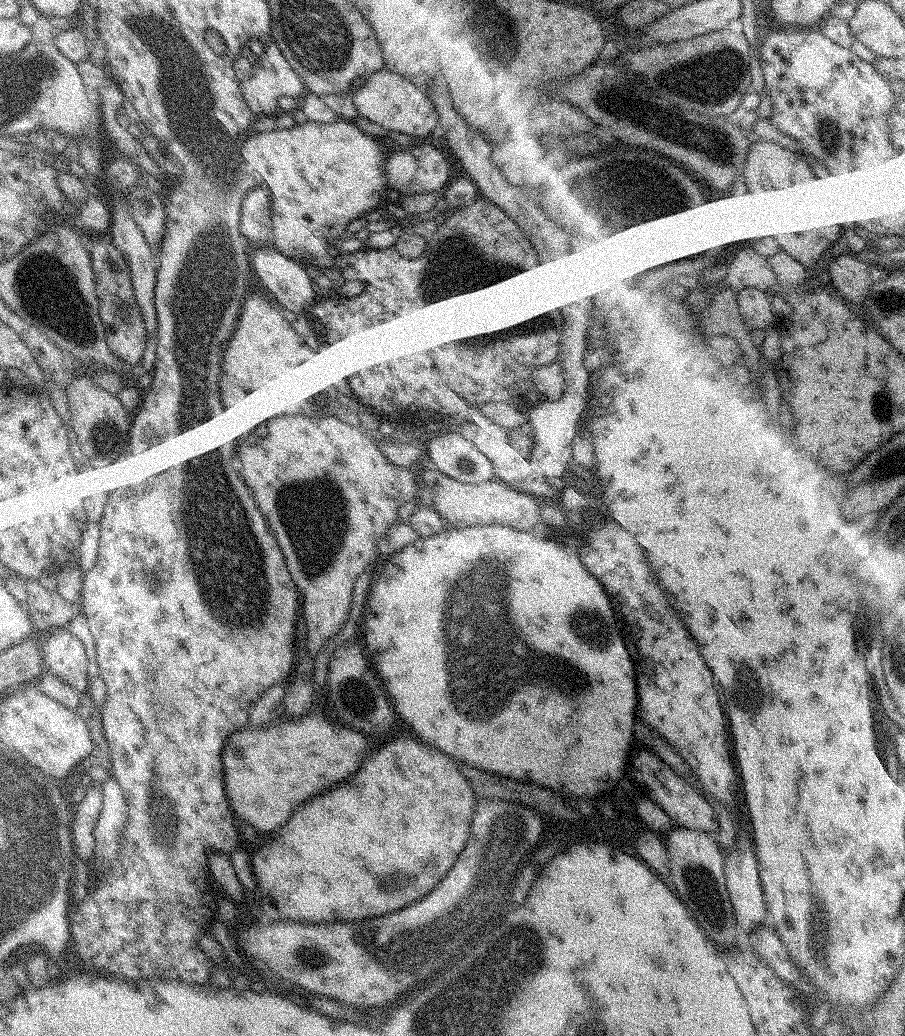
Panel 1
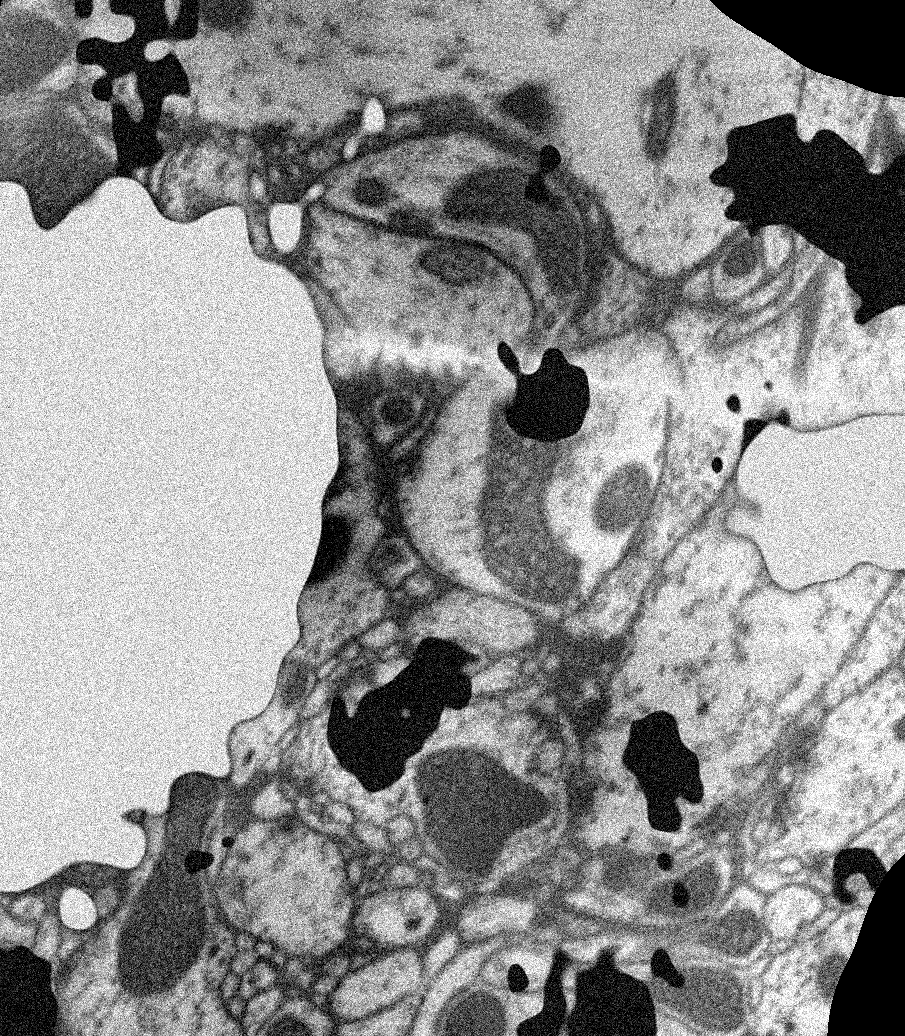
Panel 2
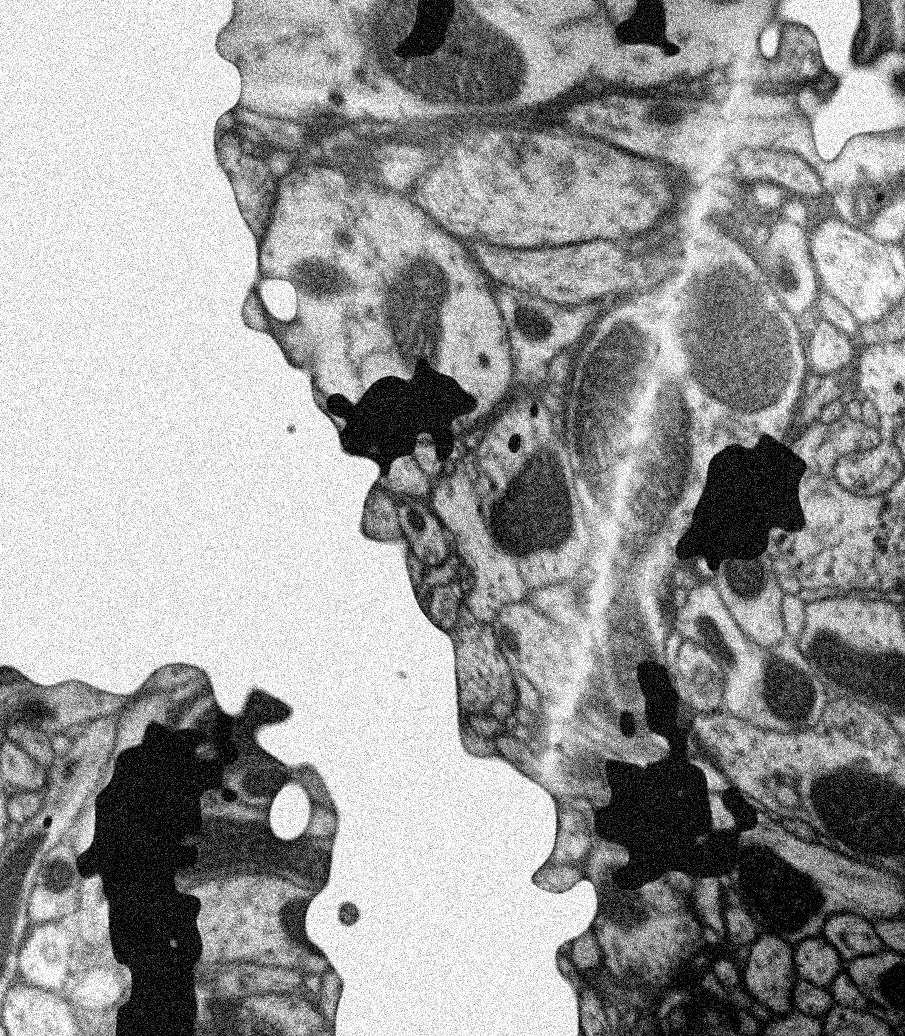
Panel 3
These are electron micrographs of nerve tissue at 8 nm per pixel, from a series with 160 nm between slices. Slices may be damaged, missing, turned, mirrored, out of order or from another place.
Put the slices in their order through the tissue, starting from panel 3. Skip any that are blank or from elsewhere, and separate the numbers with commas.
3, 1, 2

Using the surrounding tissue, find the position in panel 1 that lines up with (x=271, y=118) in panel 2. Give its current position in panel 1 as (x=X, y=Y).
(x=217, y=1011)

